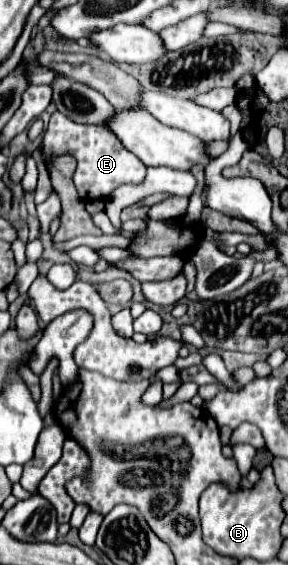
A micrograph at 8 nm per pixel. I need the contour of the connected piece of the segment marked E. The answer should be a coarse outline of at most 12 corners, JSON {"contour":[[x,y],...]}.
{"contour":[[52,114],[40,148],[72,154],[82,198],[140,184],[146,166],[108,126]]}

